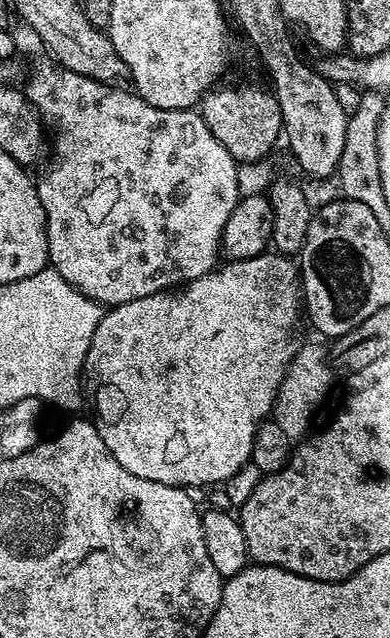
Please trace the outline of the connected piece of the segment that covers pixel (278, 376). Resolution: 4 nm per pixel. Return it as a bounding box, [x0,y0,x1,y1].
[84,253,304,489]

